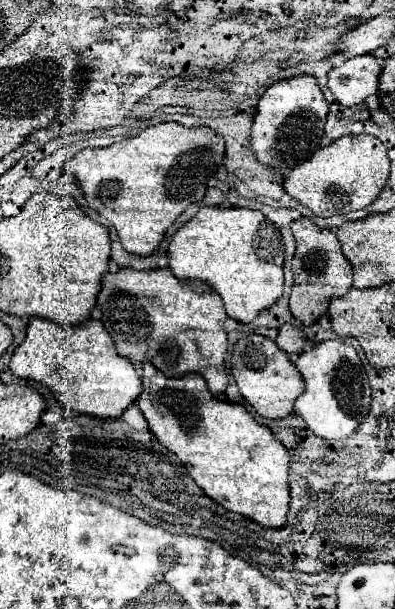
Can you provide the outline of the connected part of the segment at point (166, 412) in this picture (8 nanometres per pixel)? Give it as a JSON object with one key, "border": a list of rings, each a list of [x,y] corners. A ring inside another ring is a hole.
{"border":[[[144,362],[142,382],[144,390],[136,404],[148,420],[152,434],[180,458],[204,494],[262,528],[282,528],[290,506],[290,454],[274,434],[258,424],[244,406],[214,398],[200,374],[172,380]]]}

